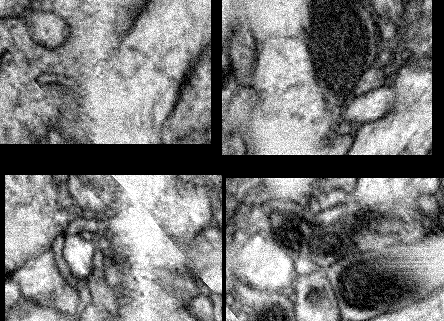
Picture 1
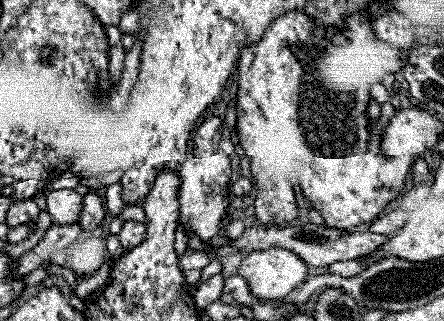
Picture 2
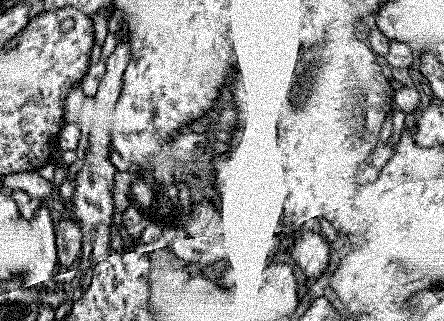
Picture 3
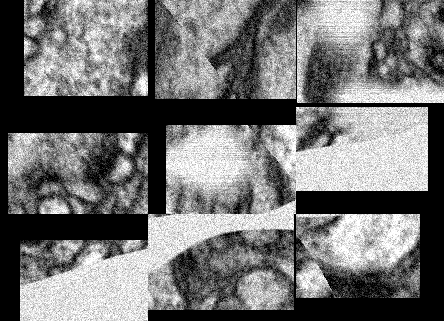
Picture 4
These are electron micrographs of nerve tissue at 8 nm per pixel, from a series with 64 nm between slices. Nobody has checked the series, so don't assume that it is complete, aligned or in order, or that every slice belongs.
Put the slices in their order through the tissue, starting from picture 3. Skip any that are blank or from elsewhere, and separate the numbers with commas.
3, 4, 2, 1

